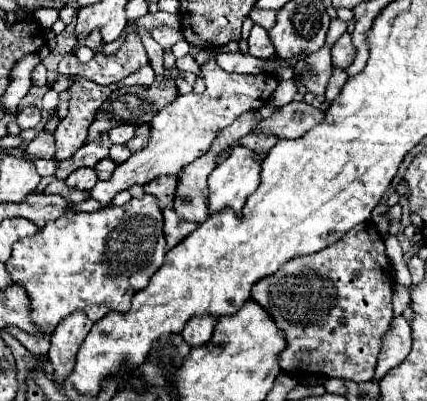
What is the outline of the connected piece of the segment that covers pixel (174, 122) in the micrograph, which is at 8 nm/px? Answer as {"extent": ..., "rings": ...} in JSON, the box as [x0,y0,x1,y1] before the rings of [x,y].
{"extent":[90,54,278,206],"rings":[[[210,54],[208,60],[202,64],[202,78],[206,82],[206,90],[202,94],[180,94],[176,102],[160,110],[156,118],[152,118],[150,122],[148,146],[140,152],[134,152],[126,162],[116,166],[110,180],[98,182],[90,190],[94,200],[98,200],[102,206],[108,206],[118,192],[134,184],[146,184],[164,174],[178,174],[188,162],[208,152],[212,140],[222,128],[230,126],[240,114],[248,110],[260,110],[270,100],[270,96],[278,86],[278,78],[270,74],[250,76],[250,74],[224,72],[216,64],[214,54]]]}

